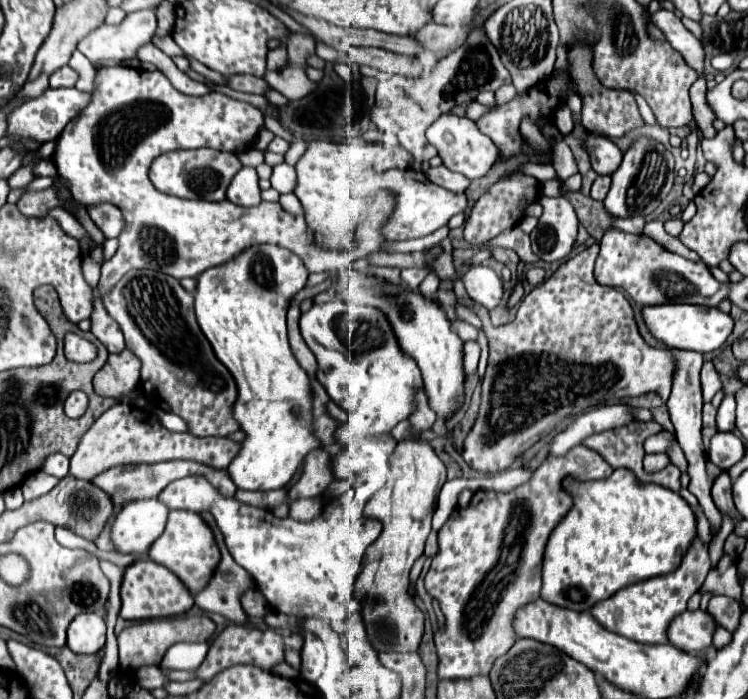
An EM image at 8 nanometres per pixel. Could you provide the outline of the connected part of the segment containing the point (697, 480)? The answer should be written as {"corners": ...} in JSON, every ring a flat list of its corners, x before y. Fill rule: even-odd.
{"corners":[[673,351,675,359,677,359,677,367,675,367,675,381,673,381,673,391,671,397,667,401,669,407,669,415,671,415,671,423,675,427,675,439,679,443,679,447,685,453,687,459,687,473,691,477,689,483,689,491,697,497,699,505,703,507,705,517,709,519,711,525,711,535,717,535,719,527,721,527,721,515,719,509,715,507,713,499,711,499,711,483,715,483,715,479,719,477,719,469,717,467,707,467,707,457,703,451,703,441,701,441,701,383,699,383,699,371,703,365,703,357,695,351]]}

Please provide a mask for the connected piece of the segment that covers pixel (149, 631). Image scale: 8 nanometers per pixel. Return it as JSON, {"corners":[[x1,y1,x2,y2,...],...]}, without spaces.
{"corners":[[173,617,173,619,151,619,123,629,117,635,119,643,119,673,135,677,139,667,159,665,165,651,179,641,209,641,215,631,215,623,209,617]]}

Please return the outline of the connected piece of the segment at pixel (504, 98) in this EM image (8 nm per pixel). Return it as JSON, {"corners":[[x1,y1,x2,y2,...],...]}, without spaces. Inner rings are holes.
{"corners":[[507,83,507,85,503,85,499,91,495,91,495,95,497,95,497,105,503,105,503,103,507,103,507,101,511,101,513,97,515,97,515,85,513,83]]}

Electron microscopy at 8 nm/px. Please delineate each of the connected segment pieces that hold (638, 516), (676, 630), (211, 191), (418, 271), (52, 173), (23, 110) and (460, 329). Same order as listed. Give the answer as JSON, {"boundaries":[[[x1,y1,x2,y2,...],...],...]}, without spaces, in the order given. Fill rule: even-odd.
{"boundaries":[[[615,469,611,477,601,481,565,479,563,489,573,497,573,505,565,519,551,531,543,553,543,587,541,597,553,605,573,611,589,611,597,601,609,599,619,589,671,573,685,555,691,539,695,537,695,515,687,501,659,485,639,483,629,469]],[[683,611,671,621,667,639,685,653,697,653,711,645,713,629,715,629,715,619,709,613]],[[193,149,193,151,169,151,159,155,151,163,149,179,153,185,169,195,185,199,205,199,205,201,223,201,225,191,241,169,241,161,235,153,223,153,215,149]],[[411,267,411,269,401,269,401,279,407,287,411,289,417,289,421,285,421,281,427,277,427,269,421,269,421,267]],[[42,159,37,165,35,165,34,173,37,177,55,177,57,175,57,170,50,160]],[[75,87,71,89,47,89,41,97,35,97,35,99,29,99,25,101,23,105,19,105,9,117,9,129,7,129,7,135,11,135,15,141,11,143,13,149,21,149,25,151,25,145,21,143,23,139,27,137,33,137,37,139,39,143,47,143,51,139,57,139,63,131,63,127,75,119,75,115,79,115,79,111,83,111,83,107,91,101,91,95,89,93,83,93]],[[455,321,451,327,457,331,457,335,459,335,463,341,475,341,475,339,477,339,477,329,471,327,471,325,465,323,465,321]]]}

